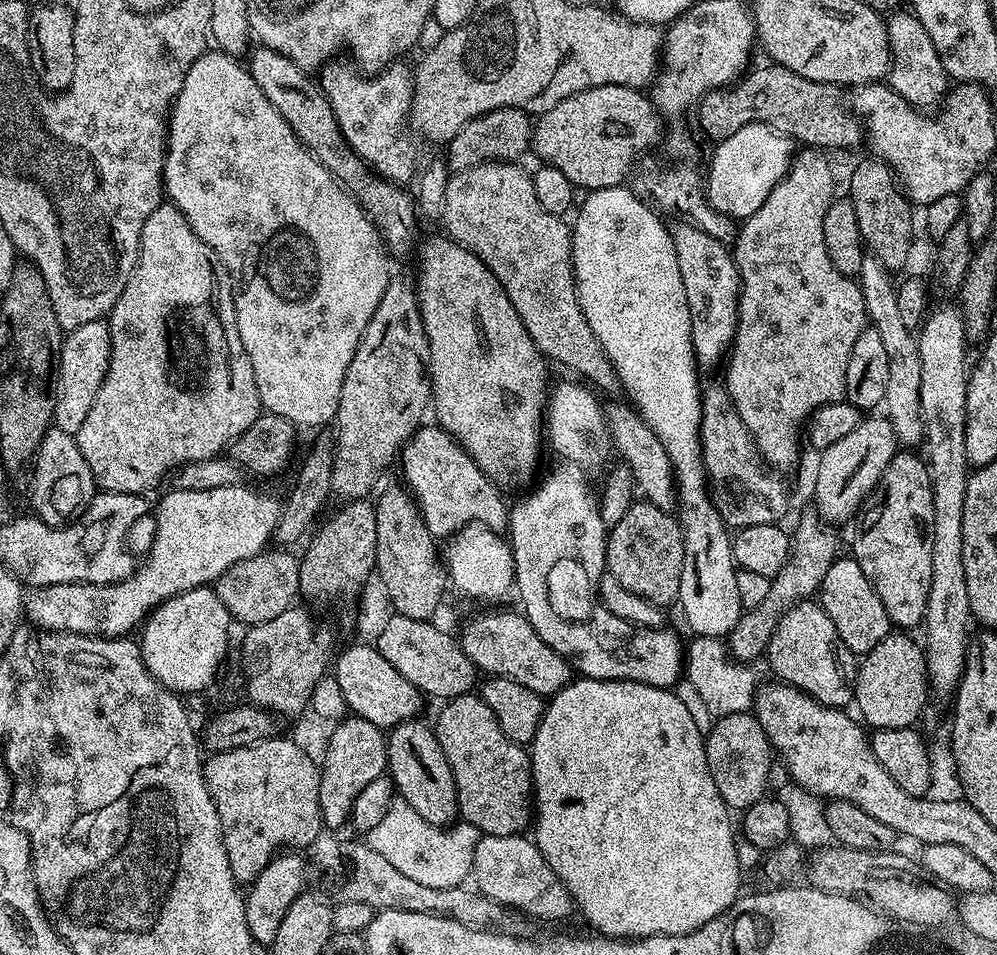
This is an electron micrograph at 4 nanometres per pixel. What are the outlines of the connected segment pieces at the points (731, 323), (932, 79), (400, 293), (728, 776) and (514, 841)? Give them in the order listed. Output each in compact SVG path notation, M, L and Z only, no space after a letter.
M680 222L677 228L671 229L674 250L678 258L678 274L682 274L682 286L686 286L686 302L690 306L692 319L692 349L696 355L697 365L701 369L712 368L725 359L731 349L732 339L736 333L736 315L740 301L740 275L736 263L732 261L732 253L726 247L725 241L716 240L711 232L703 232L690 222Z
M897 10L887 17L885 28L888 35L888 49L892 52L892 64L886 77L888 87L893 88L912 108L932 110L936 103L937 107L950 91L950 77L942 66L942 58L938 58L934 50L934 42L930 42L930 34L926 34L926 26L922 26L922 22L918 22L918 18L912 15L911 11Z
M393 275L383 291L377 310L362 332L358 347L347 366L346 377L339 394L339 406L334 421L333 458L331 470L332 494L343 501L363 499L380 474L395 461L404 443L416 431L424 410L430 404L431 385L427 379L428 340L421 322L419 304L413 281Z
M751 711L719 717L714 724L712 729L707 729L704 742L710 778L714 778L714 786L718 786L718 794L729 809L754 806L754 802L765 799L764 791L770 788L768 775L774 763L772 743Z
M481 835L478 846L474 850L472 876L475 887L486 898L498 902L507 908L515 908L523 912L525 917L537 916L540 920L564 920L574 912L572 896L566 886L550 870L550 866L542 858L527 835L486 836Z

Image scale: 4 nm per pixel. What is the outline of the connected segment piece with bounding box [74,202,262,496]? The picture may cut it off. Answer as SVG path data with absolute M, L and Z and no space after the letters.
M161 202L146 218L146 226L142 226L142 238L140 239L140 253L136 259L134 270L122 290L122 294L114 302L111 312L106 317L108 325L108 341L110 342L110 362L108 373L104 376L102 386L97 390L94 402L86 414L86 418L77 427L74 435L76 445L80 450L90 470L94 474L97 485L105 492L121 492L122 494L134 494L139 496L147 493L151 484L156 484L164 475L175 473L177 468L190 462L199 460L211 460L219 457L220 452L229 447L233 440L256 421L261 415L258 388L254 386L254 370L250 370L250 358L242 346L242 338L238 338L238 326L236 325L236 297L231 276L224 269L223 262L194 234L192 227L186 222L186 218L176 209L171 202Z

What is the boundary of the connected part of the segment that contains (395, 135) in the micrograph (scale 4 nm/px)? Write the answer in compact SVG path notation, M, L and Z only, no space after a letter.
M329 62L323 65L318 76L318 84L333 110L333 116L340 127L340 133L344 136L344 142L351 148L365 164L369 165L375 175L397 185L407 185L407 180L417 171L416 144L404 133L410 124L412 110L412 78L413 73L408 72L400 65L400 62L375 73L361 74L359 71L351 72L342 64Z

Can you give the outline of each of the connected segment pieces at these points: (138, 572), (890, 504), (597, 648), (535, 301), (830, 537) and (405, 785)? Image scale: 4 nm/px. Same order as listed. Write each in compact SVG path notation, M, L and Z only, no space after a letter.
M237 482L230 486L218 486L214 490L182 490L173 487L172 492L168 492L160 500L160 505L155 505L154 516L156 512L156 533L152 536L152 557L144 565L137 567L132 575L127 576L121 584L55 584L45 588L37 588L29 591L26 596L26 620L29 625L46 632L73 632L83 636L122 636L127 637L132 627L139 625L152 612L157 605L170 599L172 596L180 595L183 592L190 591L191 588L203 588L211 585L230 566L242 562L246 558L258 555L259 552L265 551L273 539L277 524L280 523L280 506L281 501L275 500L268 492L259 492L256 488L247 488L244 482Z
M900 450L897 451L896 457L888 463L886 470L882 470L880 480L874 486L874 490L870 495L864 497L864 503L858 509L856 520L856 533L852 536L852 552L850 552L851 559L858 562L858 566L862 566L862 574L866 574L866 578L874 586L874 590L878 594L878 598L882 598L882 606L886 606L886 614L889 621L897 629L912 630L915 626L923 625L924 615L928 609L928 595L930 594L930 554L932 553L932 523L934 522L934 502L932 501L932 483L928 477L928 465L923 459L920 460L915 456L915 451Z
M560 384L557 388L555 385L549 391L542 432L546 437L547 451L548 448L552 451L552 465L545 476L543 473L539 477L535 487L528 490L533 492L526 493L508 510L506 539L512 550L516 571L514 592L520 595L519 607L538 638L542 638L542 642L546 642L546 646L550 646L550 650L554 650L581 677L590 680L629 680L671 689L672 683L681 679L685 667L685 645L680 645L679 638L668 626L639 628L610 614L610 610L606 610L600 602L600 577L606 572L606 520L600 511L597 489L592 489L592 475L596 468L605 467L604 459L608 451L613 451L614 445L605 409L602 404L600 408L593 389L580 384Z
M489 162L467 168L449 175L446 186L442 223L449 237L469 248L478 259L498 278L506 290L512 309L526 326L534 346L553 365L561 364L577 372L593 389L604 392L621 391L620 379L616 376L610 358L602 350L590 322L576 301L576 277L572 275L572 224L564 221L563 215L547 212L534 194L532 177L520 169L516 162Z
M809 510L796 524L796 529L790 532L790 550L782 570L771 577L770 594L753 608L747 609L741 615L738 626L729 632L726 645L735 661L755 662L768 651L768 643L778 626L778 622L792 609L795 604L815 597L820 591L822 578L826 578L826 570L838 559L836 552L836 532L829 521L823 520L815 511Z
M420 718L403 720L387 733L387 775L390 777L399 799L405 800L419 817L437 826L448 826L457 819L456 783L450 770L450 762L438 742L435 731Z

